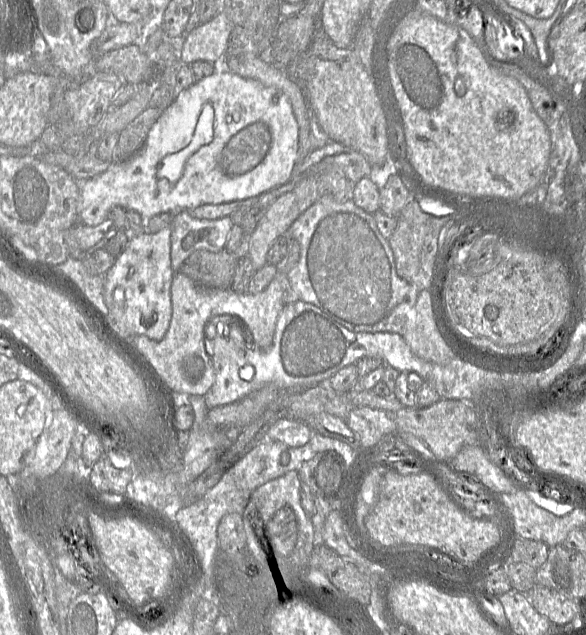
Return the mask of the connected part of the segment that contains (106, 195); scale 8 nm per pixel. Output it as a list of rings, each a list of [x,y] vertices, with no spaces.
[[[217,69],[212,76],[195,82],[190,88],[179,94],[151,127],[144,145],[130,160],[123,163],[112,161],[110,167],[102,174],[87,181],[77,181],[81,183],[78,221],[86,226],[98,226],[108,218],[109,211],[115,206],[134,210],[142,216],[142,219],[148,219],[160,213],[175,213],[192,210],[206,204],[223,204],[259,197],[289,181],[297,163],[298,141],[298,123],[288,97],[281,90],[275,87],[266,87],[255,80],[245,79],[227,69]]]

